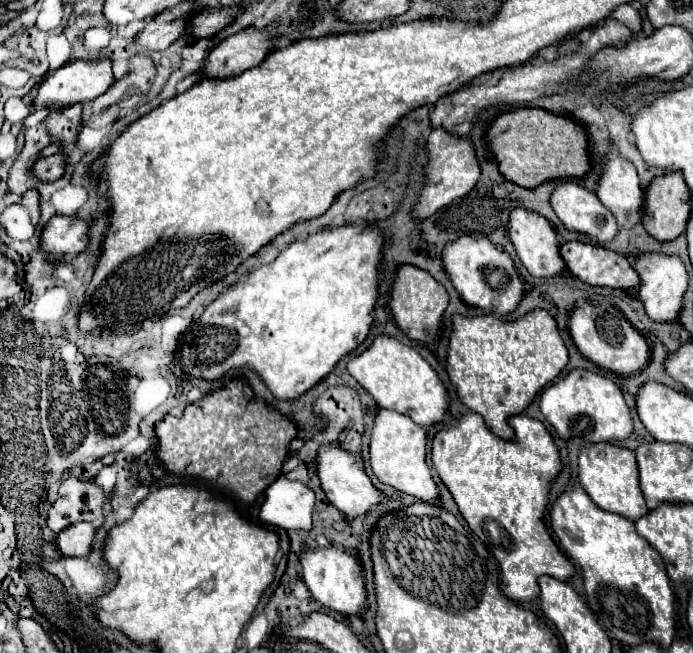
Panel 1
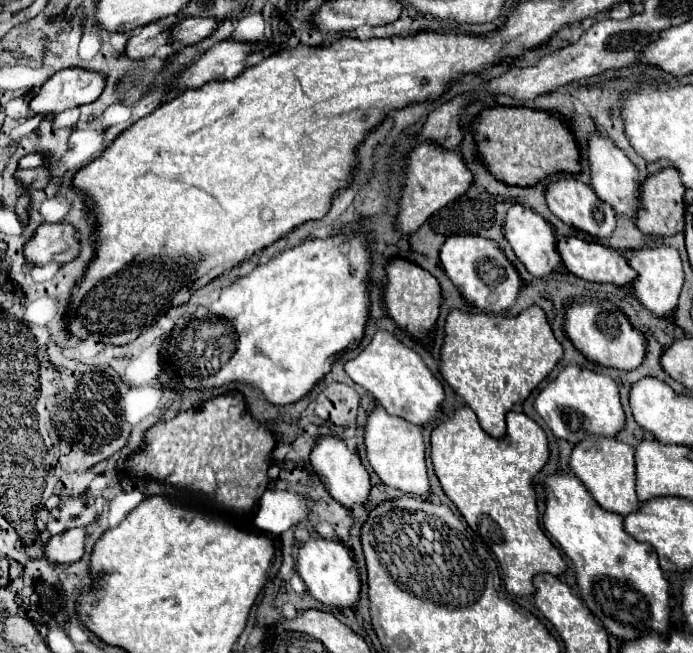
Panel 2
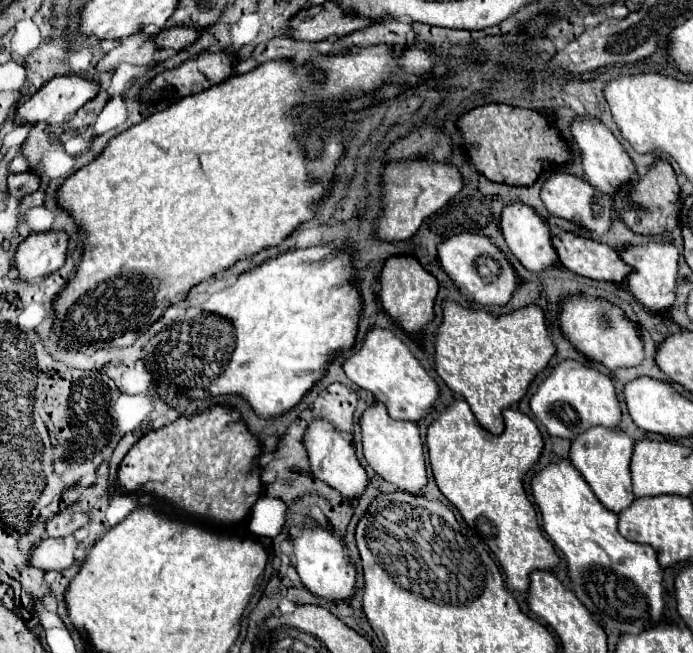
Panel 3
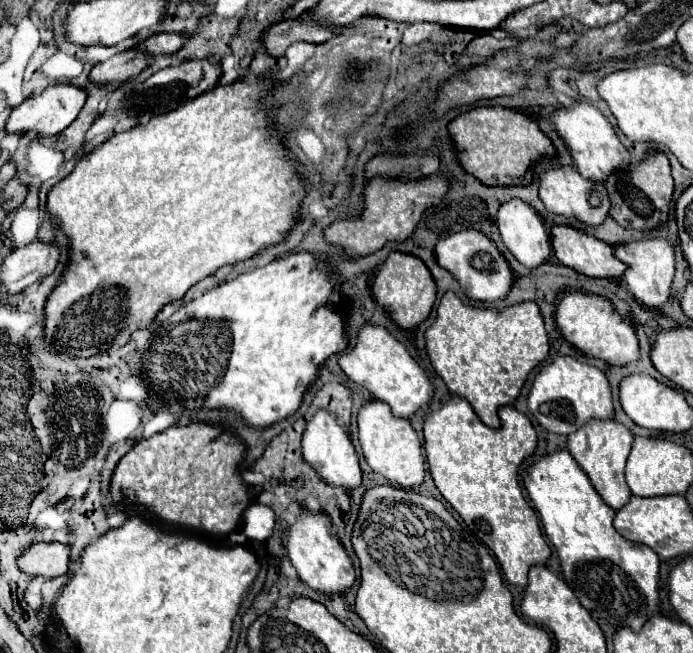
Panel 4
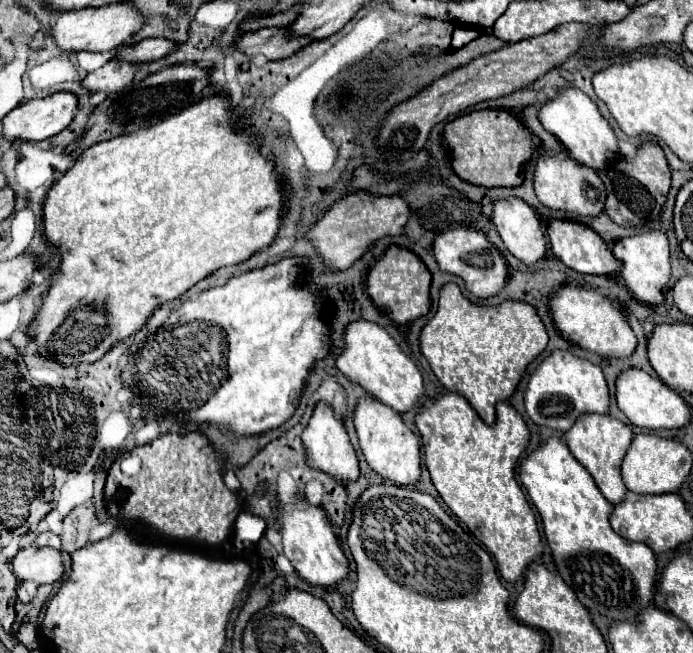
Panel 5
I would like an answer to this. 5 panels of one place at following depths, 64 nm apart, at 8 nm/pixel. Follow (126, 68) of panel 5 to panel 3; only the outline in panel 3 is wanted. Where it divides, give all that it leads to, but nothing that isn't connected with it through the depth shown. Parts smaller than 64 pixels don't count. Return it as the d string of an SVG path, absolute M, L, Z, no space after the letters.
M134 34L130 40L126 40L124 44L120 44L118 48L114 48L112 52L108 52L98 64L96 70L100 74L108 72L114 74L118 70L120 64L132 64L132 66L148 66L152 62L152 56L156 52L156 44L152 40L152 36L142 36L142 34Z

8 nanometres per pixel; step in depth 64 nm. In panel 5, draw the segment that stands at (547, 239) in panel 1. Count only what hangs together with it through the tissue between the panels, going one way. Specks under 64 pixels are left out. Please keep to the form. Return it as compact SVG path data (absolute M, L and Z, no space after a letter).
M520 198L494 202L492 222L504 246L524 264L534 264L546 254L546 236L536 212Z

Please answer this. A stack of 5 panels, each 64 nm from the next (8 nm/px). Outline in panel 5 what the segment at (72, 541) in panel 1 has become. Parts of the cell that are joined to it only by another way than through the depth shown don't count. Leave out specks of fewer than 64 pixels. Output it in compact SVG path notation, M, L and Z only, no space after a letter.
M28 546L14 556L12 572L20 584L36 582L38 586L42 586L42 584L54 584L56 580L60 580L64 568L62 568L62 558L58 550Z

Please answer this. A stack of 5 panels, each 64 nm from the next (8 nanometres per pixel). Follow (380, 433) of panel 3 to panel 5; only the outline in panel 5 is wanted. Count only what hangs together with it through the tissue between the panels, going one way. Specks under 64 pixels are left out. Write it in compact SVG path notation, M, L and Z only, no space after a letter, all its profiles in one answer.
M372 396L358 398L354 410L354 428L360 440L360 450L368 466L398 486L408 486L420 478L420 442L416 434L402 422L400 414Z

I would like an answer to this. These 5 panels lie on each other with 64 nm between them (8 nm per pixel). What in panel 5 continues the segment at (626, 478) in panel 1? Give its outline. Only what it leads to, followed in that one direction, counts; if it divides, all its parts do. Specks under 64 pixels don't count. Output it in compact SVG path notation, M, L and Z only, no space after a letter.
M592 412L582 414L574 422L574 426L568 432L564 432L564 440L566 440L572 456L590 472L590 476L594 478L600 492L604 494L604 498L610 504L620 502L626 494L626 486L620 476L620 462L622 462L624 452L628 450L632 438L634 438L634 434L624 422L612 418L610 414L592 414Z

